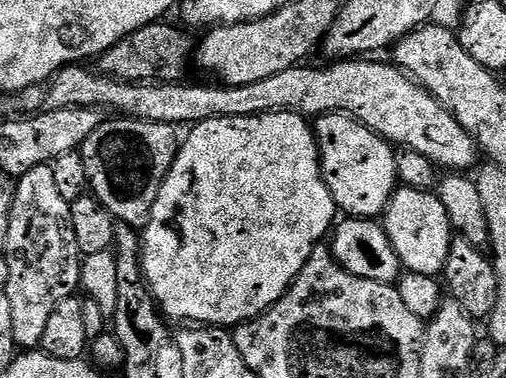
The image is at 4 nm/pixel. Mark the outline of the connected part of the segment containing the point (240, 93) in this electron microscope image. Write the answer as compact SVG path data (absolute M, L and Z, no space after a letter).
M339 59L331 65L328 69L310 69L310 64L300 63L295 65L289 71L277 71L277 75L269 75L269 79L257 79L257 83L241 83L240 85L224 85L222 83L211 83L215 85L187 85L188 83L180 83L177 81L160 81L158 83L140 83L138 81L119 81L116 77L109 77L102 71L96 71L94 68L86 69L88 66L83 63L76 63L74 65L66 65L61 67L54 75L51 76L50 80L46 84L34 85L28 89L24 89L22 93L18 94L17 101L24 110L22 111L27 115L34 115L46 108L48 109L64 109L65 107L81 106L82 109L93 109L96 111L102 111L103 108L108 105L112 109L112 114L122 115L124 117L137 117L141 121L156 121L157 123L165 123L166 125L173 125L176 127L194 126L196 123L201 121L208 121L214 117L252 117L257 113L273 113L276 111L290 111L292 113L301 113L308 119L314 119L316 117L322 117L324 113L345 113L348 117L355 118L356 121L362 121L365 127L369 127L379 137L384 137L386 141L390 141L392 146L404 147L407 149L413 149L415 151L421 151L421 155L425 155L434 161L436 166L443 167L448 165L446 168L451 171L467 171L471 164L474 163L478 157L481 157L481 150L478 145L475 144L475 140L461 127L461 123L457 123L457 119L454 117L449 110L446 109L440 103L430 91L423 88L414 77L403 72L398 65L394 63L388 63L386 65L383 61L375 61L379 59Z

